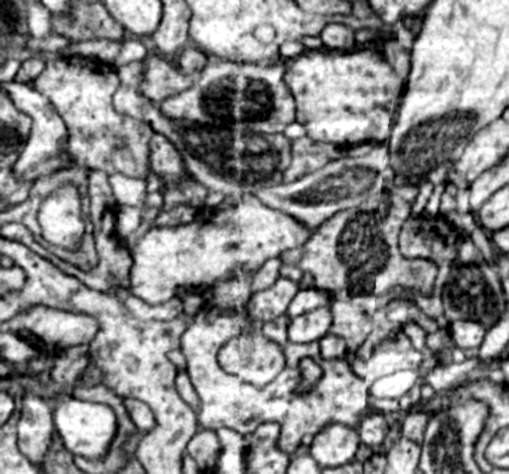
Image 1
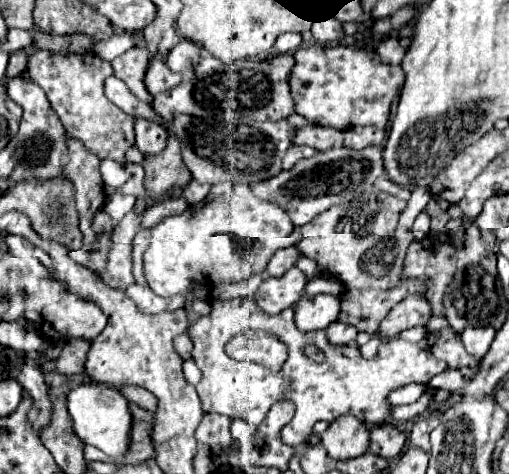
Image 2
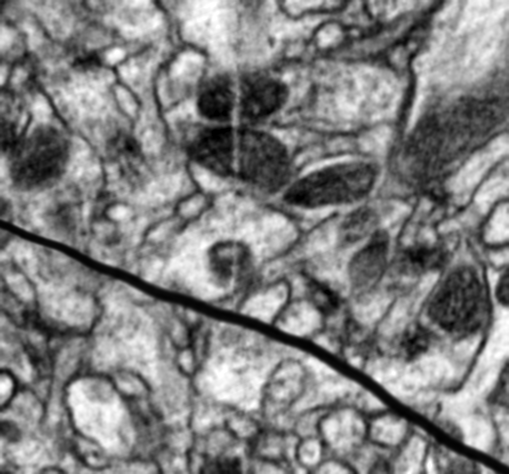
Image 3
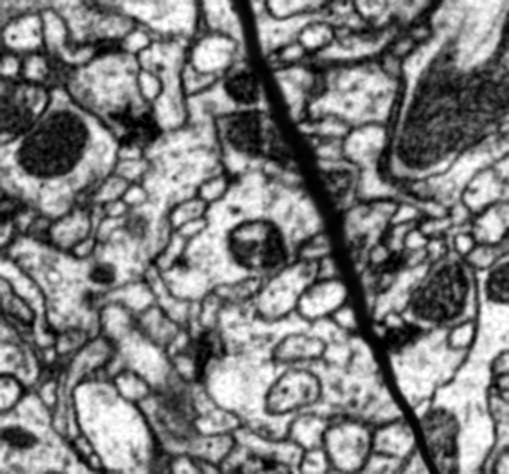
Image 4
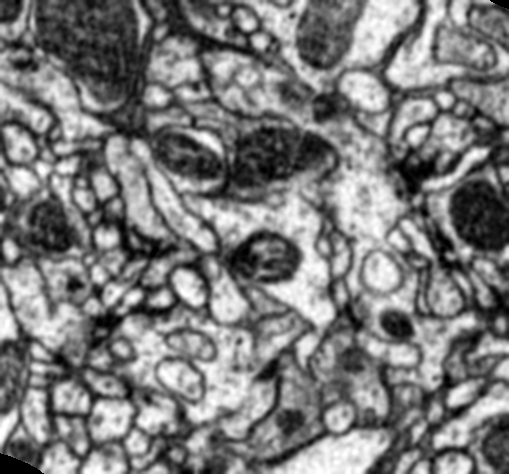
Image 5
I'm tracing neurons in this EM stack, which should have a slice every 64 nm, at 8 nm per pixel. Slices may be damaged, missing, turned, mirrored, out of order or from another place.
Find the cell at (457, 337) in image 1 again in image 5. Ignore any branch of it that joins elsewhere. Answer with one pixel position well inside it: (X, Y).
(10, 251)

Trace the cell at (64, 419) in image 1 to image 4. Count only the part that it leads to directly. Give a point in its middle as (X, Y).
(118, 431)

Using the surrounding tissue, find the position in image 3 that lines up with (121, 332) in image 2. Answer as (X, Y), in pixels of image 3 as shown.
(117, 322)

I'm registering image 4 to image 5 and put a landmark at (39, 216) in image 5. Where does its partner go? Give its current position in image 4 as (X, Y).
(449, 287)

